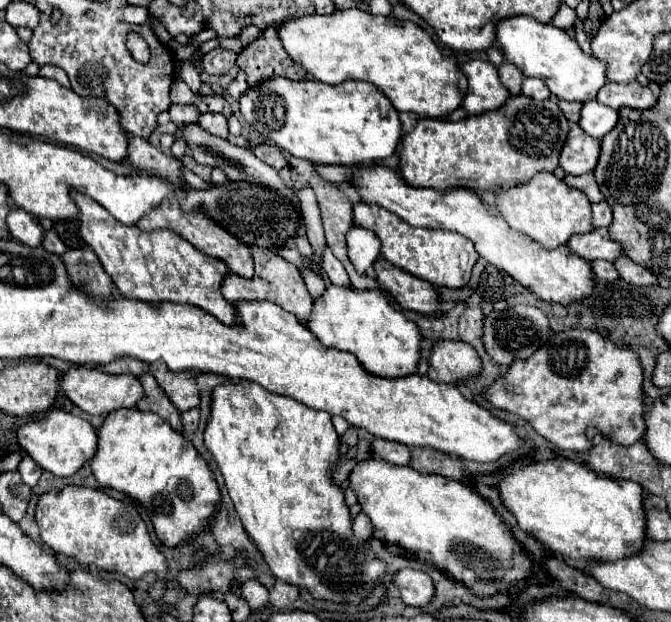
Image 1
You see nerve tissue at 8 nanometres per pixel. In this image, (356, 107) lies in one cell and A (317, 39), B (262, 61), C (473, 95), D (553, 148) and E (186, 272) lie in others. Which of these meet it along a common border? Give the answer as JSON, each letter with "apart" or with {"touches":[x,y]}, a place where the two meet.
{"A":{"touches":[359,80]},"B":{"touches":[280,76]},"C":"apart","D":{"touches":[399,140]},"E":"apart"}

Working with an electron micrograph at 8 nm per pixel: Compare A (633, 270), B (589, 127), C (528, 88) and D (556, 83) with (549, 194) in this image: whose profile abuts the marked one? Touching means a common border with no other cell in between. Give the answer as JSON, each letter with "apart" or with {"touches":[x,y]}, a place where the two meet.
{"A":"apart","B":"apart","C":"apart","D":"apart"}

